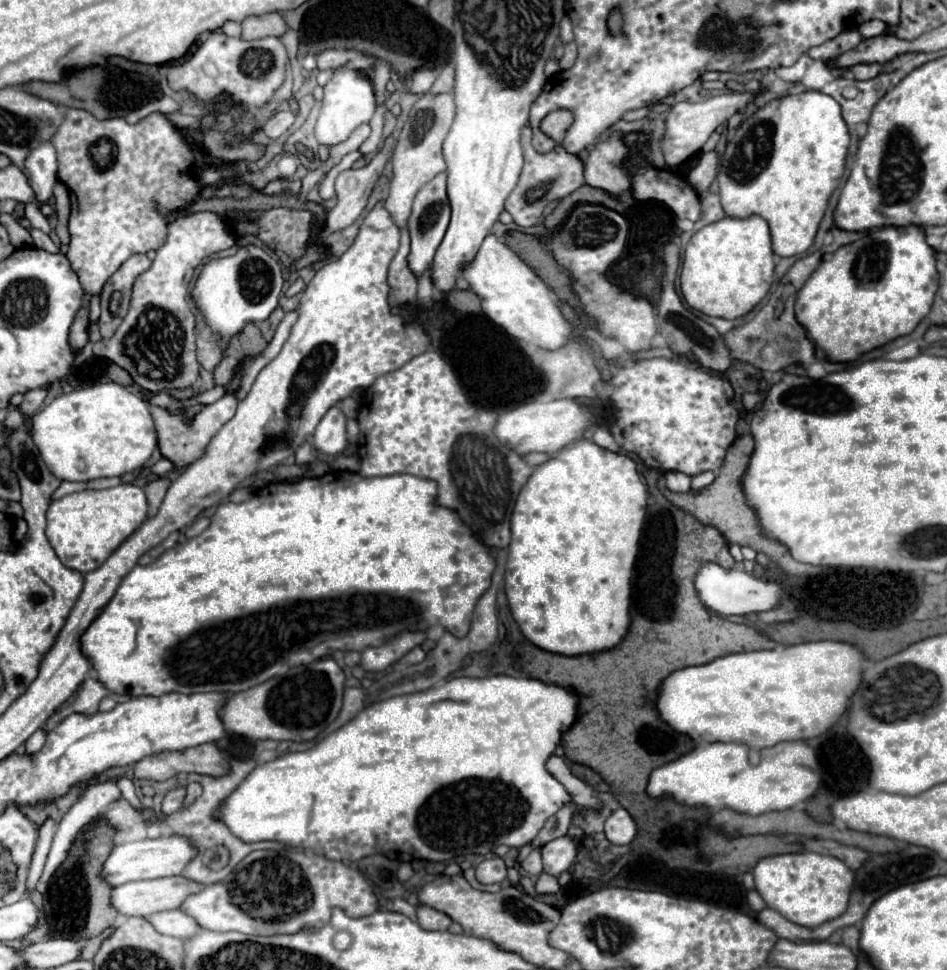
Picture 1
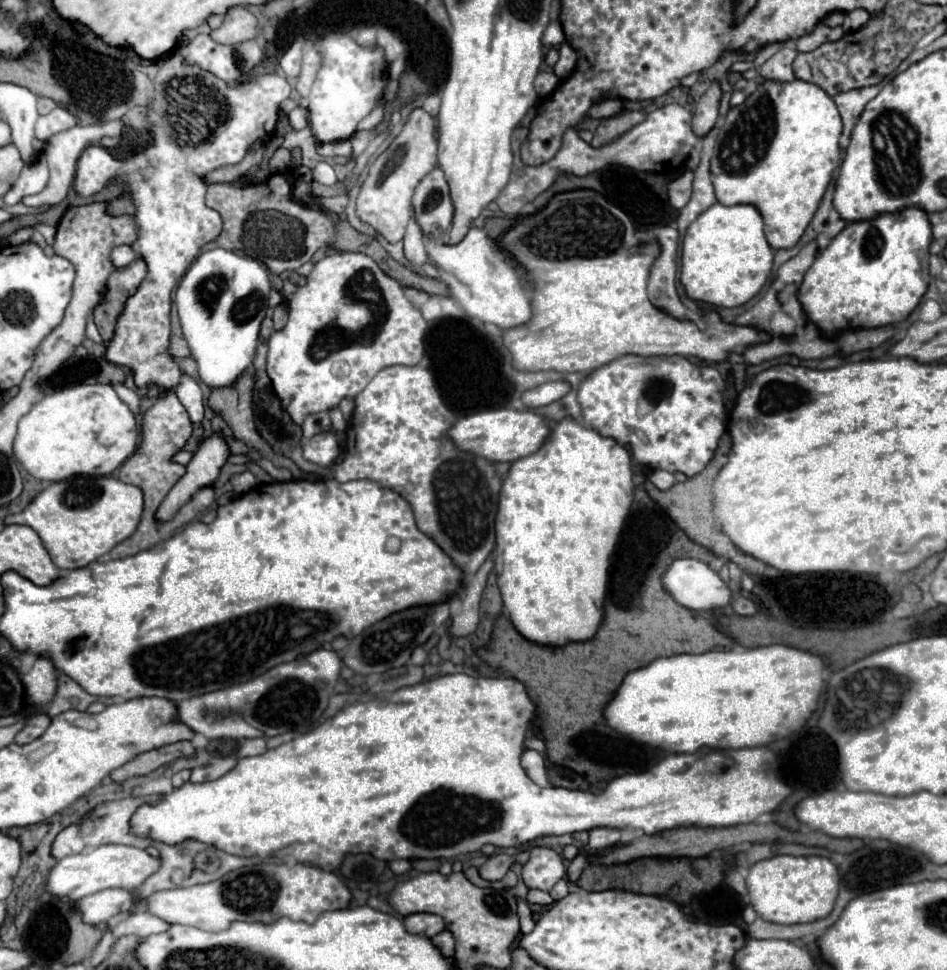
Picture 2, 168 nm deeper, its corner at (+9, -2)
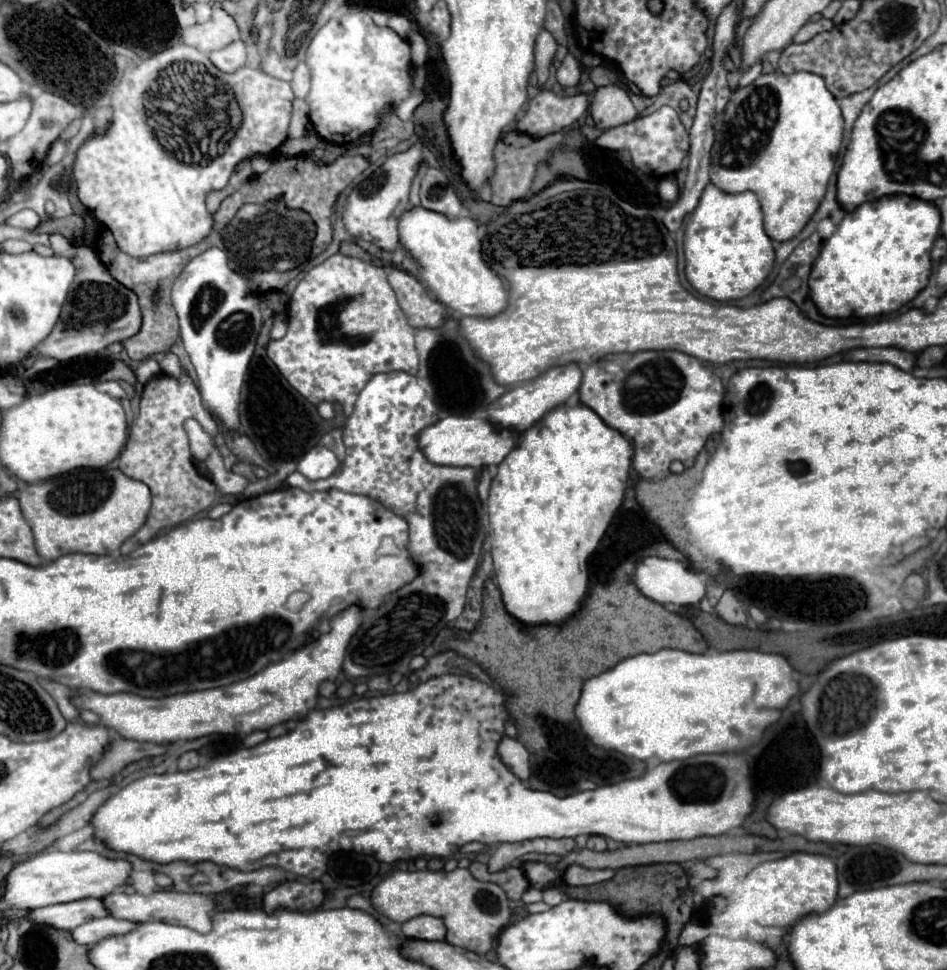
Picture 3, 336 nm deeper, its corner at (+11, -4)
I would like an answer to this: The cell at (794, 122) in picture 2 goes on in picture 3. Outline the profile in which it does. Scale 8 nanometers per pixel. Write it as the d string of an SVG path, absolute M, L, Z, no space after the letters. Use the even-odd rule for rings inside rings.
M780 72L762 74L750 86L736 88L722 112L722 124L716 130L716 142L712 146L710 180L722 192L756 192L764 214L766 234L774 242L788 242L802 232L824 198L842 146L842 130L844 118L836 98L828 92L820 76L810 72L794 72L790 76Z

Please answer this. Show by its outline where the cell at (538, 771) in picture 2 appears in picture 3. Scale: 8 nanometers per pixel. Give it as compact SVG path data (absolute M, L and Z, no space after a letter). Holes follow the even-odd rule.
M508 736L502 738L500 748L498 748L502 762L520 778L520 780L528 780L532 774L531 754L528 752L524 744L520 744L518 740L512 740Z

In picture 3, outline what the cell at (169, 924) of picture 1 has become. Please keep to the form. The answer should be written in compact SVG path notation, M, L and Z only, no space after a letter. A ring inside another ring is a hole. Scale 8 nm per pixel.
M106 916L106 918L94 918L74 928L72 936L78 944L96 944L96 940L104 940L104 936L120 936L124 932L132 932L132 928L136 928L136 922Z

